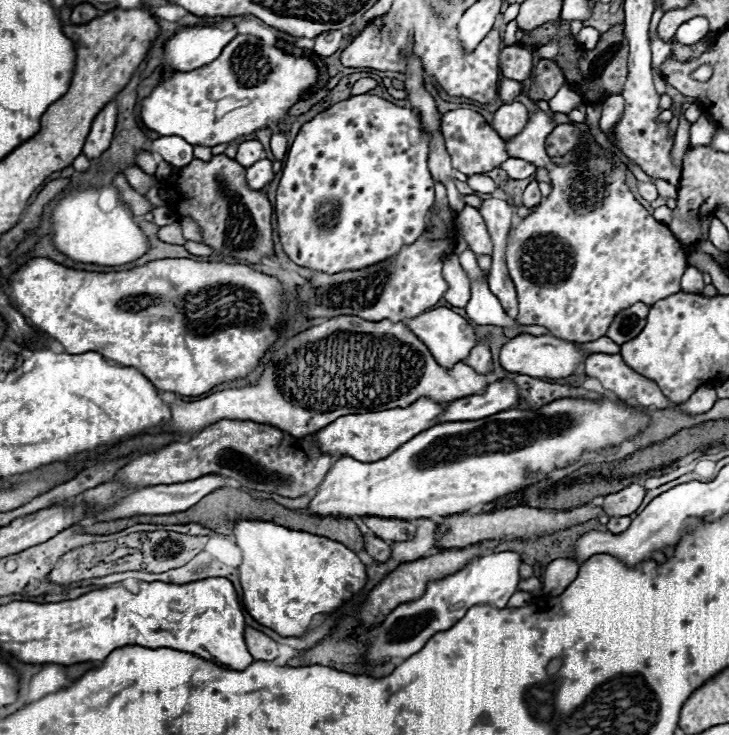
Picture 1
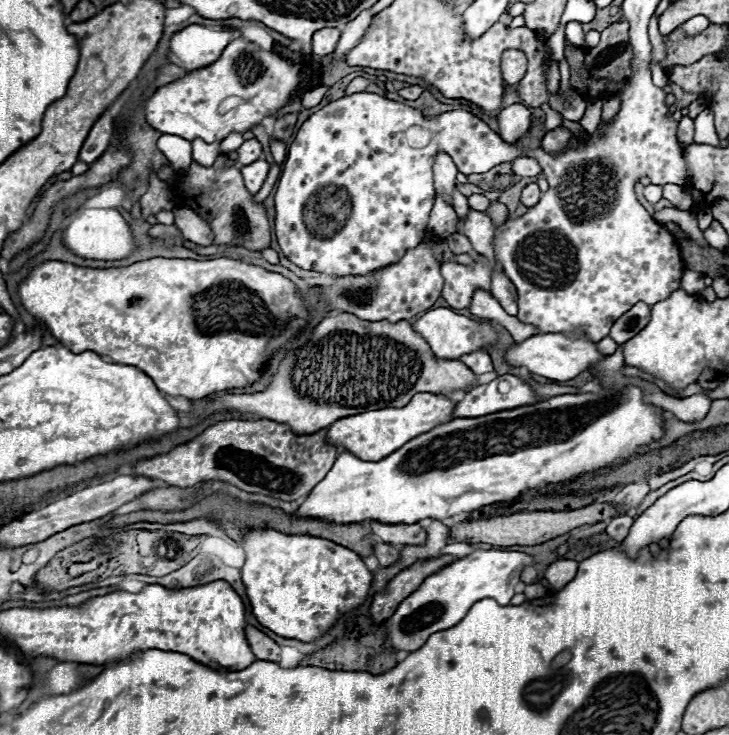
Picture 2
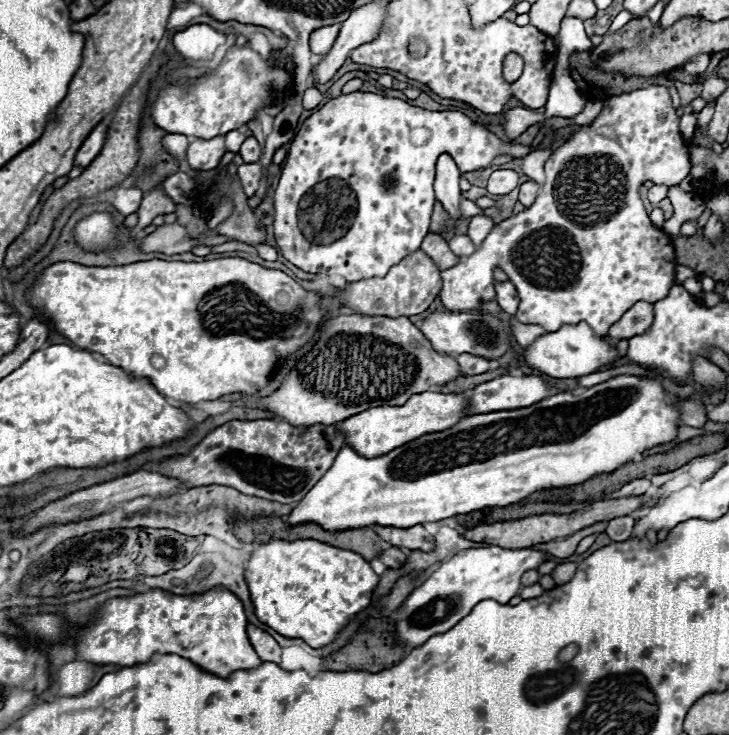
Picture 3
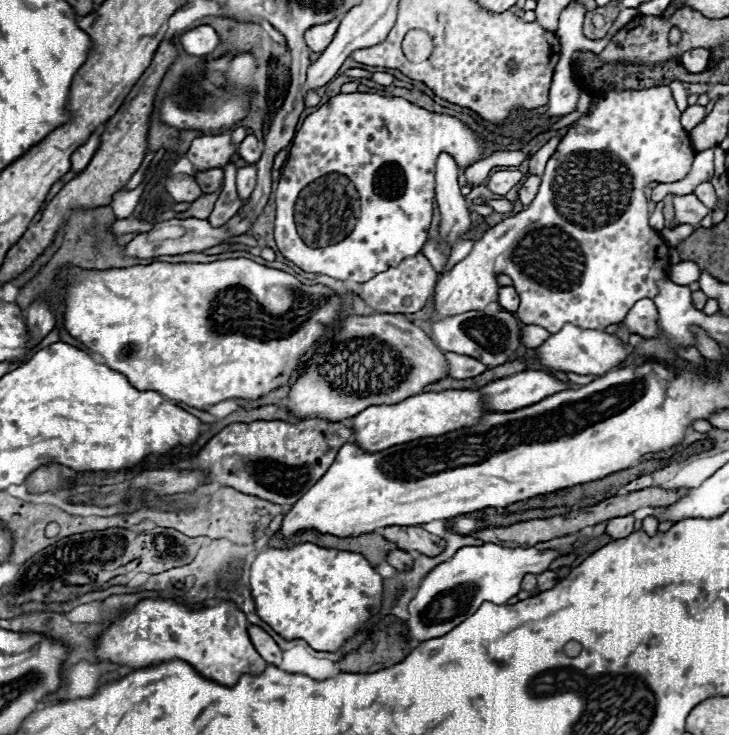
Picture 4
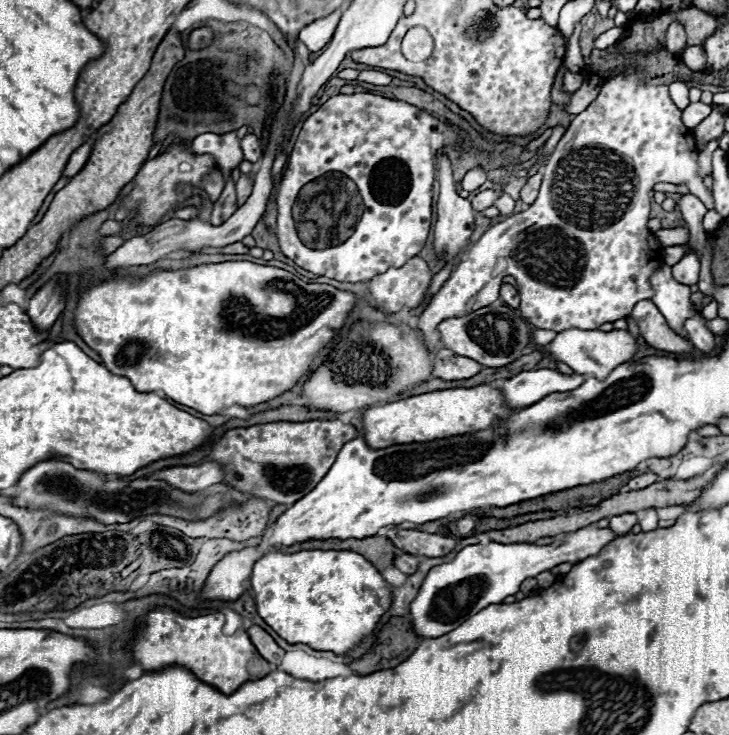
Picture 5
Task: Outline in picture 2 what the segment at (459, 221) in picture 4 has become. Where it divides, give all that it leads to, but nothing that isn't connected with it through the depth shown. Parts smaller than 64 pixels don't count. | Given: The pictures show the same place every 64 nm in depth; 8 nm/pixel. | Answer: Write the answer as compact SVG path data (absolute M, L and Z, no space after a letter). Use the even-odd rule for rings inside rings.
M438 152L434 156L434 166L432 168L434 168L434 186L436 186L436 192L442 194L446 198L446 202L450 204L452 202L450 194L456 188L456 174L458 174L458 170L456 170L452 158L448 154L444 154L444 152Z

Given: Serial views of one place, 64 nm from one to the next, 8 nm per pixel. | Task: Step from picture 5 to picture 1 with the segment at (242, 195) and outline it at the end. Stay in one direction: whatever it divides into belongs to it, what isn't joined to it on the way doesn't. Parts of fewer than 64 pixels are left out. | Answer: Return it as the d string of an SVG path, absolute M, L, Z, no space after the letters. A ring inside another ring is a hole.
M260 160L260 162L252 164L250 168L246 168L246 180L252 190L262 190L264 186L268 186L272 182L272 178L274 178L272 160Z

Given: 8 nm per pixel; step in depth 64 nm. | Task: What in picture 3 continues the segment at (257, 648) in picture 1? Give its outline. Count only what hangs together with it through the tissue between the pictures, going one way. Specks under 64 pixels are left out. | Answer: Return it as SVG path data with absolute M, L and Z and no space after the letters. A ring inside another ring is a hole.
M248 626L248 638L250 638L250 642L252 642L252 646L254 646L254 650L256 650L256 654L264 660L264 662L280 662L280 646L276 644L276 640L270 636L270 634L266 634L264 630L260 630L260 628L256 628L256 626Z

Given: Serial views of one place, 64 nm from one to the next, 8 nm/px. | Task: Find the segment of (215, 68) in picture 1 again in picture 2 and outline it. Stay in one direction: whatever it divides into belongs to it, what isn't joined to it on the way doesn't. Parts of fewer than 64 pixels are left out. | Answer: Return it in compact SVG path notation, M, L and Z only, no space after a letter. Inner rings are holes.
M236 38L224 48L222 56L212 66L190 72L158 88L146 102L146 120L162 134L182 136L190 142L196 138L202 138L208 144L222 142L232 132L244 134L258 126L262 118L274 116L294 98L296 90L308 80L308 76L310 68L304 66L304 62L286 60L272 50L260 50L254 42ZM228 96L244 98L246 104L220 116L218 106Z

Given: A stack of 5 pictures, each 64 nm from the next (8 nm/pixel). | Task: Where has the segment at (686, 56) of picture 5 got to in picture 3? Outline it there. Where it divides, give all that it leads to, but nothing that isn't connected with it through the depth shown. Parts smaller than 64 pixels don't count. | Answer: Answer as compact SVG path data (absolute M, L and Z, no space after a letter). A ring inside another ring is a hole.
M702 54L702 56L698 56L696 60L684 64L682 70L684 70L686 74L690 74L690 76L702 76L702 74L706 74L706 68L708 68L708 66L710 66L710 56L708 56L708 54Z

